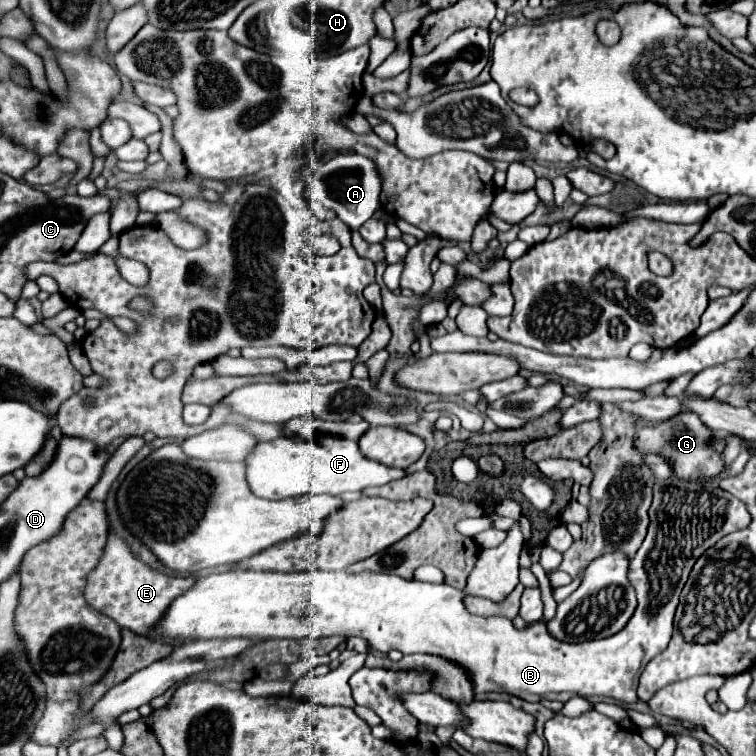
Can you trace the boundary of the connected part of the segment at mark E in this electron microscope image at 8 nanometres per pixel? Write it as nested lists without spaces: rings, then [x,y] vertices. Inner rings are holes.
[[[113,530],[107,534],[107,544],[103,548],[103,556],[89,572],[85,592],[87,602],[97,612],[113,618],[121,628],[129,628],[137,634],[145,634],[153,638],[153,628],[159,624],[163,614],[167,612],[171,600],[187,592],[195,584],[195,578],[179,578],[179,576],[167,576],[159,570],[153,570],[145,562],[141,562],[129,548],[129,544],[119,538]]]

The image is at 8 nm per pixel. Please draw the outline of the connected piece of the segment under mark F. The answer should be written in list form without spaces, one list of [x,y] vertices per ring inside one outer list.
[[[325,436],[321,444],[301,438],[275,438],[259,442],[247,456],[247,482],[253,494],[269,500],[283,500],[303,494],[343,494],[365,490],[369,486],[383,486],[405,476],[405,470],[387,468],[381,462],[369,460],[361,454],[355,440],[341,436]]]

